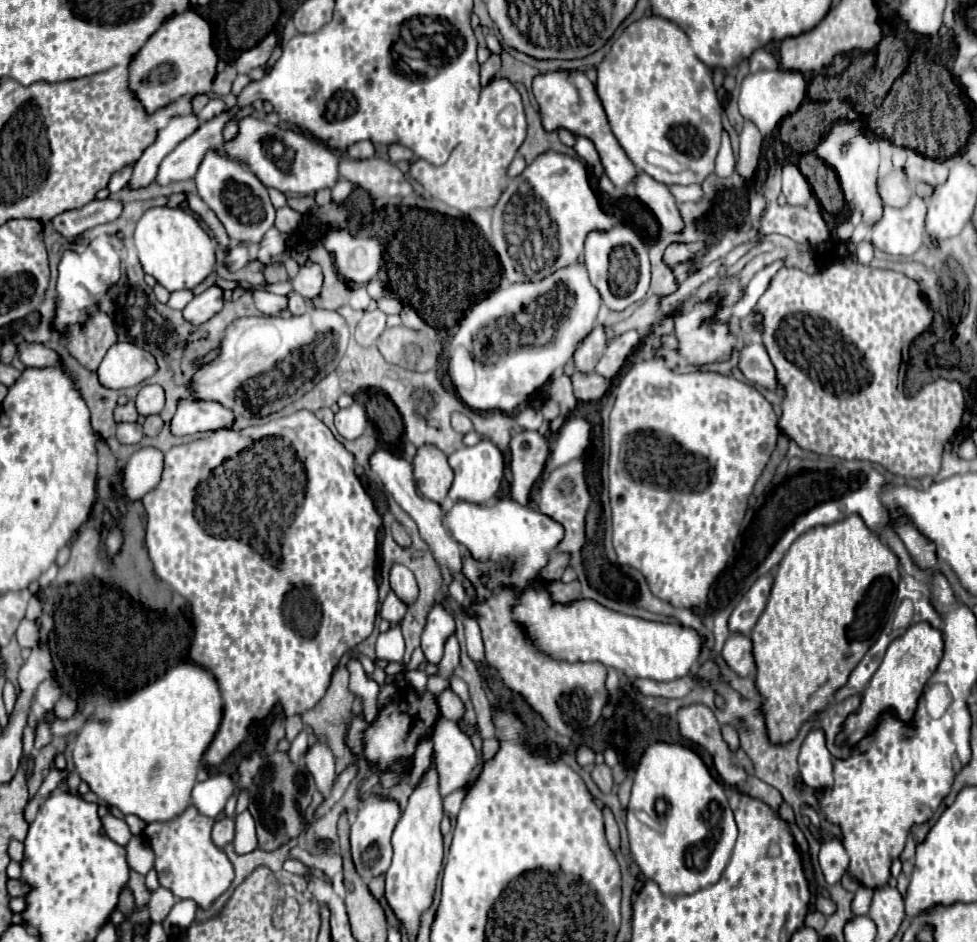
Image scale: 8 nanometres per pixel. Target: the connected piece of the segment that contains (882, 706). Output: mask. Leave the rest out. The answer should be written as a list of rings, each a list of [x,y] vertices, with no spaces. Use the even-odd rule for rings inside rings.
[[[929,622],[911,624],[903,636],[895,638],[889,644],[881,666],[877,668],[877,672],[873,674],[873,678],[869,680],[863,692],[859,712],[851,714],[845,720],[843,732],[839,734],[837,742],[845,742],[845,744],[857,742],[865,734],[865,728],[869,728],[869,714],[879,714],[889,708],[893,708],[903,722],[909,722],[909,718],[913,718],[915,714],[917,700],[923,692],[923,686],[933,674],[933,670],[937,668],[941,656],[943,656],[943,632],[939,628],[933,628]]]

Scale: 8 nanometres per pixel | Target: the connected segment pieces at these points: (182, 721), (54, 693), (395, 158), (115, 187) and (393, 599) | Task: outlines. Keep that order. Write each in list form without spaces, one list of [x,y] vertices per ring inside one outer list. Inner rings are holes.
[[[185,661],[127,698],[113,702],[101,694],[87,694],[85,698],[91,702],[93,714],[73,744],[73,764],[79,776],[109,806],[117,806],[123,814],[135,814],[147,824],[167,822],[179,816],[191,802],[191,788],[197,782],[203,752],[221,722],[221,692],[213,674]]]
[[[47,678],[39,684],[37,688],[37,694],[35,694],[35,704],[41,706],[43,710],[51,710],[55,700],[59,698],[61,690],[59,690],[59,684],[53,680],[53,678]]]
[[[391,144],[391,146],[389,146],[389,158],[391,158],[391,162],[395,164],[395,162],[399,162],[399,160],[411,160],[411,158],[413,158],[413,152],[411,152],[409,148],[405,148],[405,146]]]
[[[133,164],[125,166],[123,170],[119,170],[119,172],[113,176],[111,184],[109,184],[109,192],[119,192],[119,190],[121,190],[121,188],[123,188],[123,186],[129,182],[131,172],[133,172]]]
[[[393,592],[387,594],[387,598],[385,598],[385,608],[383,608],[383,604],[381,604],[381,610],[379,610],[381,618],[385,618],[385,620],[391,622],[391,624],[397,624],[399,620],[403,620],[405,612],[407,612],[407,606],[405,606]]]

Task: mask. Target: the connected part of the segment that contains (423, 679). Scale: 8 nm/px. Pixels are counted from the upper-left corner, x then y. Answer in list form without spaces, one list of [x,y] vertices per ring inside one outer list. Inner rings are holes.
[[[412,670],[405,672],[405,678],[408,684],[417,690],[417,692],[424,692],[427,684],[427,674],[421,670]]]

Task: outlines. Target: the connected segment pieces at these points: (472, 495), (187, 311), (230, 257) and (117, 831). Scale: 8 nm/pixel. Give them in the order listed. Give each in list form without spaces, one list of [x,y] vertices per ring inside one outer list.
[[[483,438],[475,446],[463,446],[463,448],[455,450],[449,456],[449,466],[455,472],[455,480],[453,480],[453,486],[449,490],[451,500],[465,498],[467,502],[489,504],[495,498],[495,494],[497,494],[497,490],[501,486],[505,462],[503,462],[503,452],[499,450],[499,446],[495,442],[491,442],[489,438]]]
[[[211,286],[203,294],[193,296],[193,300],[183,308],[183,316],[185,320],[197,326],[201,322],[207,322],[221,308],[223,308],[223,290],[219,286]]]
[[[237,244],[235,248],[231,248],[231,250],[227,252],[227,256],[225,256],[225,266],[229,268],[229,272],[237,272],[237,270],[241,270],[249,260],[251,260],[249,248]]]
[[[105,814],[103,818],[101,818],[101,824],[103,824],[103,830],[105,830],[105,834],[113,840],[113,842],[117,842],[117,844],[121,844],[121,846],[127,846],[127,842],[131,840],[131,830],[129,830],[129,826],[125,824],[125,820],[119,820],[119,818],[115,818],[113,814]]]

